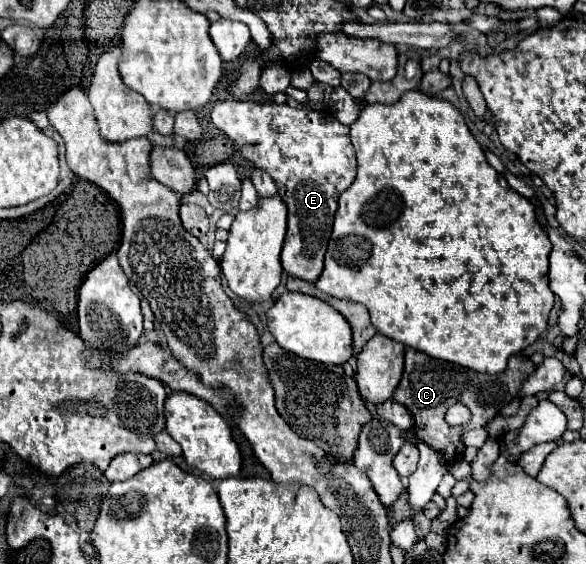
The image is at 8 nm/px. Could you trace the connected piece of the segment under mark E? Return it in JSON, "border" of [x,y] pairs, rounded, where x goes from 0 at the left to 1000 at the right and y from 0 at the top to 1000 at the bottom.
{"border":[[[375,179],[362,193],[362,218],[379,229],[410,264],[410,275],[433,289],[437,300],[457,307],[471,332],[474,346],[491,367],[491,410],[481,441],[481,477],[509,495],[539,498],[553,473],[553,449],[567,413],[570,378],[577,371],[577,349],[594,335],[608,314],[608,275],[597,254],[597,229],[584,222],[570,200],[539,197],[529,186],[491,190],[471,186],[468,179],[437,183],[437,179]]]}

